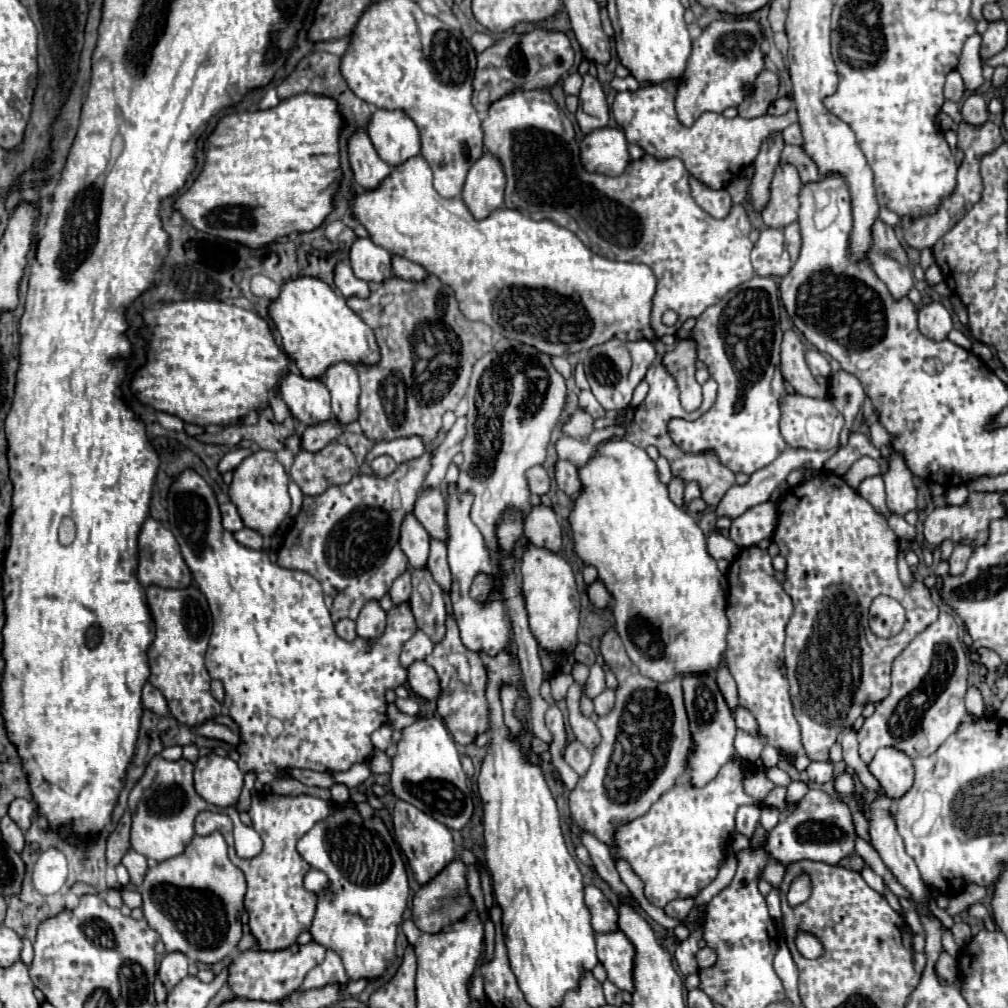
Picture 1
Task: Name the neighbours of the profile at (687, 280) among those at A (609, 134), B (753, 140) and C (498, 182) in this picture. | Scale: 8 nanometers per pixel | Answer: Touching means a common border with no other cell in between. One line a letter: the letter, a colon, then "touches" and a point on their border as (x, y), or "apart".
A: touches (597, 172)
B: touches (668, 158)
C: touches (502, 171)

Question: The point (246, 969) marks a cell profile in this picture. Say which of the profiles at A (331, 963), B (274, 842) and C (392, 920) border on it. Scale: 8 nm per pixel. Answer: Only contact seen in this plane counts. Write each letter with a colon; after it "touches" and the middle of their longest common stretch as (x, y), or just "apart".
A: touches (311, 969)
B: touches (275, 949)
C: touches (319, 943)

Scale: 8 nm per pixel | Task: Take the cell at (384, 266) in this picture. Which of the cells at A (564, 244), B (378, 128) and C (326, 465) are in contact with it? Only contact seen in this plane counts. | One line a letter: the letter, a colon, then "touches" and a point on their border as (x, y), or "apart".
A: touches (380, 245)
B: apart
C: apart

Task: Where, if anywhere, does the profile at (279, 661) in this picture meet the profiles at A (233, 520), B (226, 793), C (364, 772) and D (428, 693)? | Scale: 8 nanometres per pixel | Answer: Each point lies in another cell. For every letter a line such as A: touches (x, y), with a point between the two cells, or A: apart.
A: touches (221, 519)
B: touches (239, 769)
C: touches (350, 767)
D: touches (407, 676)

